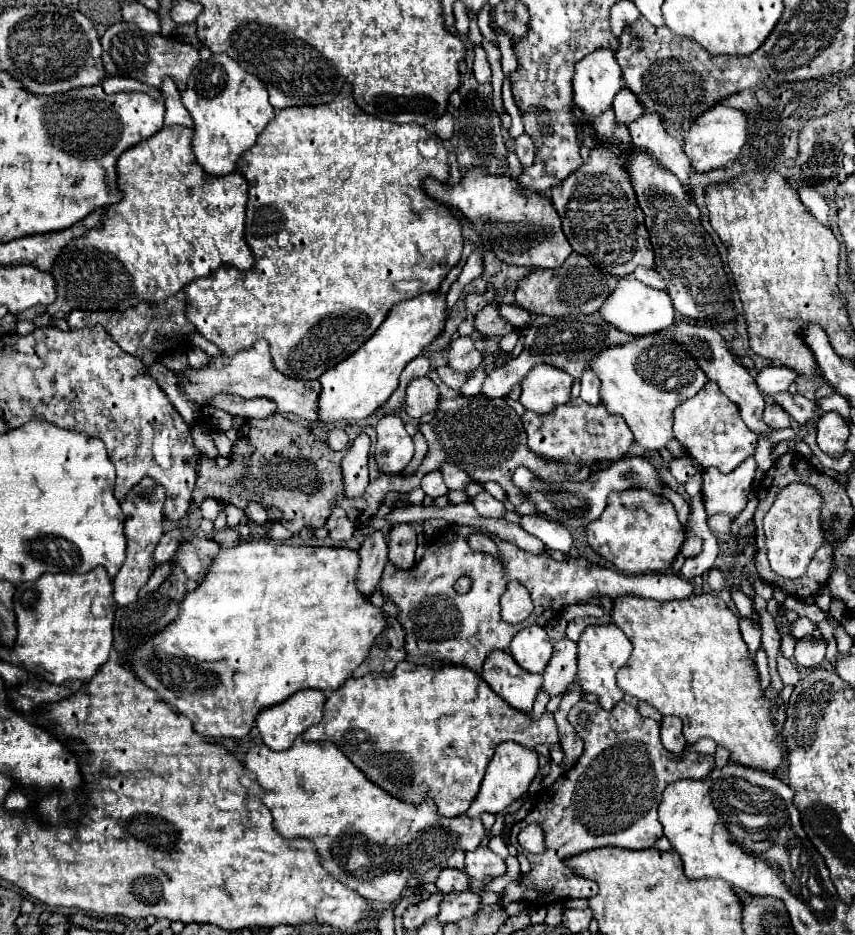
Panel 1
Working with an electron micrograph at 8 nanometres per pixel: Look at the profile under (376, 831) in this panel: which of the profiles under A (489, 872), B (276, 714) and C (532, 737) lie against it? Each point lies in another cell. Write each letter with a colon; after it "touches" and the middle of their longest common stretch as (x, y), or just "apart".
A: touches (473, 849)
B: touches (281, 749)
C: touches (379, 785)

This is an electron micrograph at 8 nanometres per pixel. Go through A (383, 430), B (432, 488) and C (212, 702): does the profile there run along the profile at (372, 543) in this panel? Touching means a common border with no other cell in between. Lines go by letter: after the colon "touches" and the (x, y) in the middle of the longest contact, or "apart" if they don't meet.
A: apart
B: apart
C: touches (356, 576)

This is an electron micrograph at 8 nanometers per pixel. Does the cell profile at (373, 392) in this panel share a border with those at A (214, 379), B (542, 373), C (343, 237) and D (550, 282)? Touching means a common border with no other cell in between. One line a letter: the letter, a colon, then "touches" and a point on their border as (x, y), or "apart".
A: touches (316, 400)
B: apart
C: touches (375, 331)
D: apart

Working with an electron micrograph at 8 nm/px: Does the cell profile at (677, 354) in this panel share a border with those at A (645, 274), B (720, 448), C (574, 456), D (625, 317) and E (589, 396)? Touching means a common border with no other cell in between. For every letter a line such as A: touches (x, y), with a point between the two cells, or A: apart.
A: apart
B: touches (678, 405)
C: touches (623, 418)
D: touches (646, 334)
E: touches (599, 380)

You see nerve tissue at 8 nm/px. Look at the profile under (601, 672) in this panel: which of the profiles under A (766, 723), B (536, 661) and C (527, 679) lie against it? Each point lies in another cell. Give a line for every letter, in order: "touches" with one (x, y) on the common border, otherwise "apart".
A: touches (629, 657)
B: apart
C: apart

